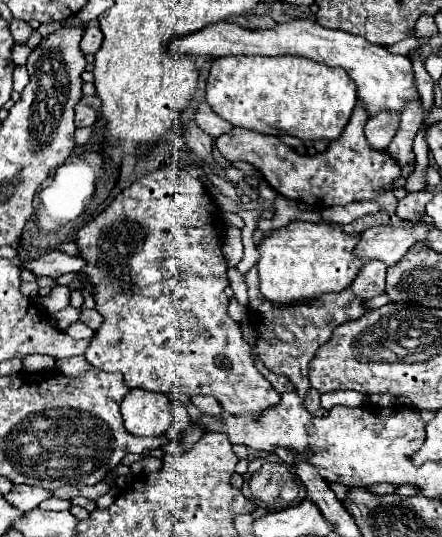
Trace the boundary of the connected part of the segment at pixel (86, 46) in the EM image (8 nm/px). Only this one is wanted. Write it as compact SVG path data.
M93 25L85 27L83 39L81 39L81 51L83 51L85 55L95 55L95 53L99 51L101 43L103 43L103 33L101 33L101 29L99 29L99 27L93 27Z

